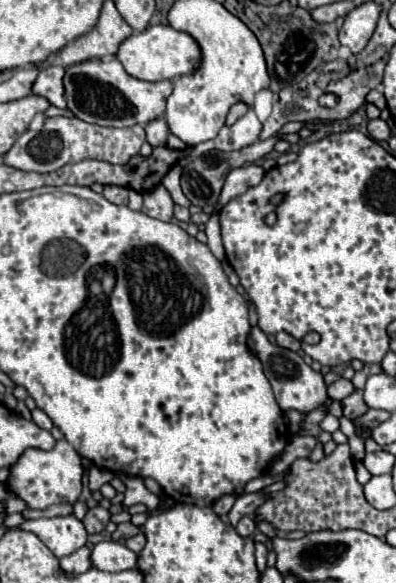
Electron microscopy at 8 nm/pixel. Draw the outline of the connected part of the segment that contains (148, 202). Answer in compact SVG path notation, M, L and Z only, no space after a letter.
M157 184L153 190L143 194L143 212L151 218L169 222L173 220L173 200L163 184Z

